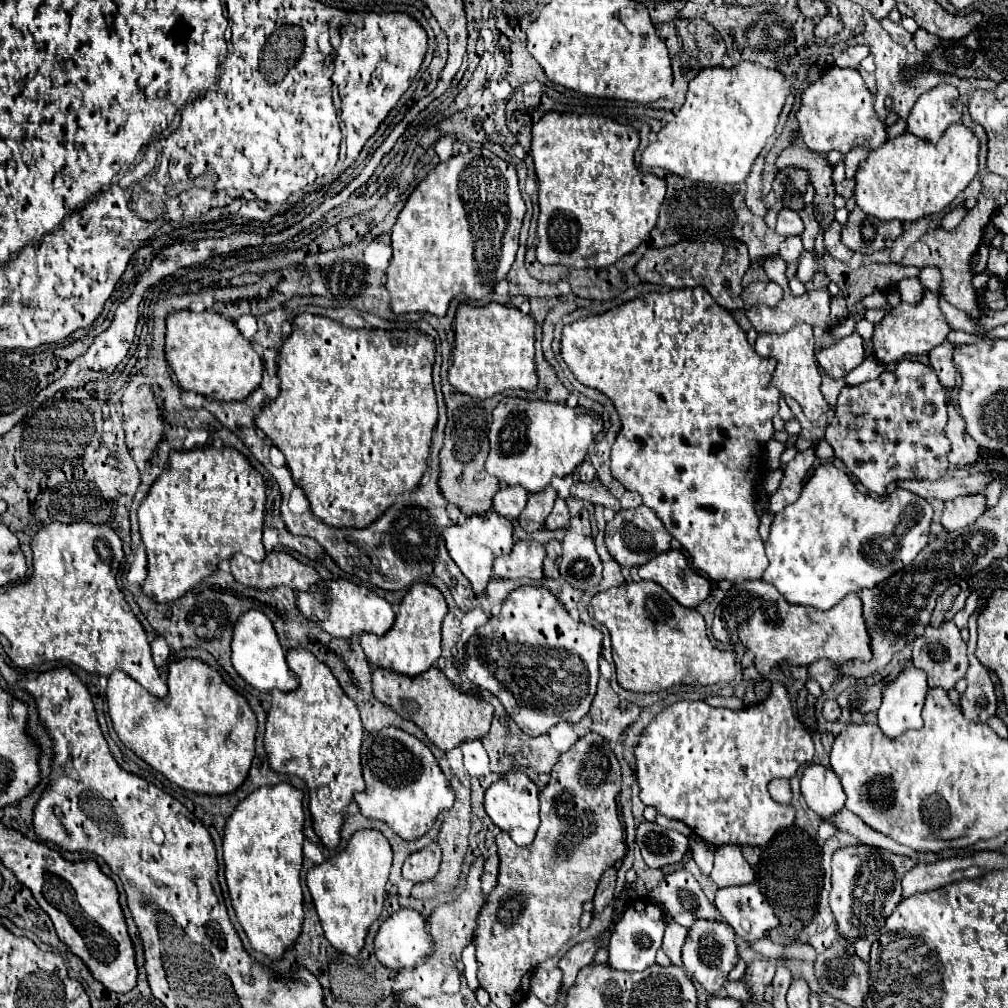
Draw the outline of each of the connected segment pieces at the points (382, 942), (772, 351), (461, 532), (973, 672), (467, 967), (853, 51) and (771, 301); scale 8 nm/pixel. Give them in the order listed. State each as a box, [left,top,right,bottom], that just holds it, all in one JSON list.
[[374,909,434,971],[754,323,830,421],[444,511,514,595],[960,608,996,723],[462,943,478,991],[836,45,868,69],[740,281,782,307]]

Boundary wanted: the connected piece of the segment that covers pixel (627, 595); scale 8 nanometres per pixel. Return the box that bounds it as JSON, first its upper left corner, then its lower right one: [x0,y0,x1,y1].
[588,581,736,693]

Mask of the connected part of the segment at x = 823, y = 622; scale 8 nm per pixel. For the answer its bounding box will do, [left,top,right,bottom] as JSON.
[712,579,872,677]

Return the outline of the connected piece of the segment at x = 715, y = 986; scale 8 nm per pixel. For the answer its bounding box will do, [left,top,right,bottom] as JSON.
[682,919,738,993]

